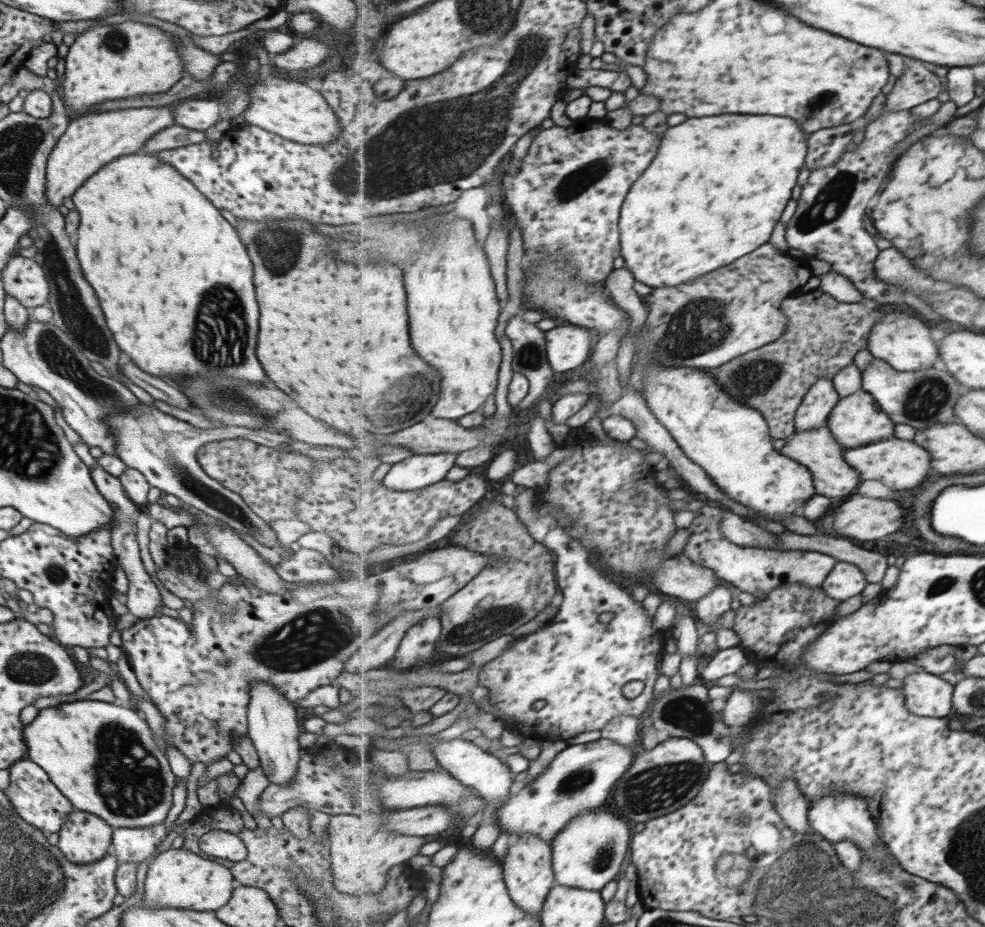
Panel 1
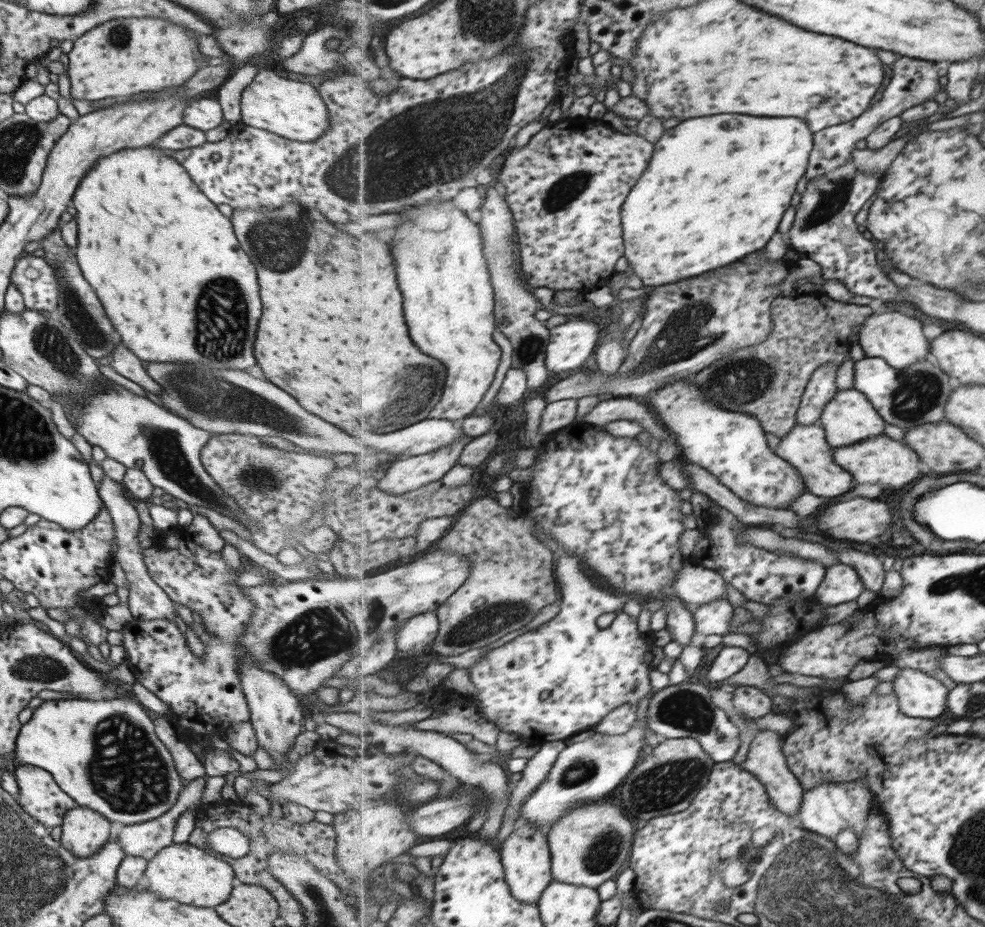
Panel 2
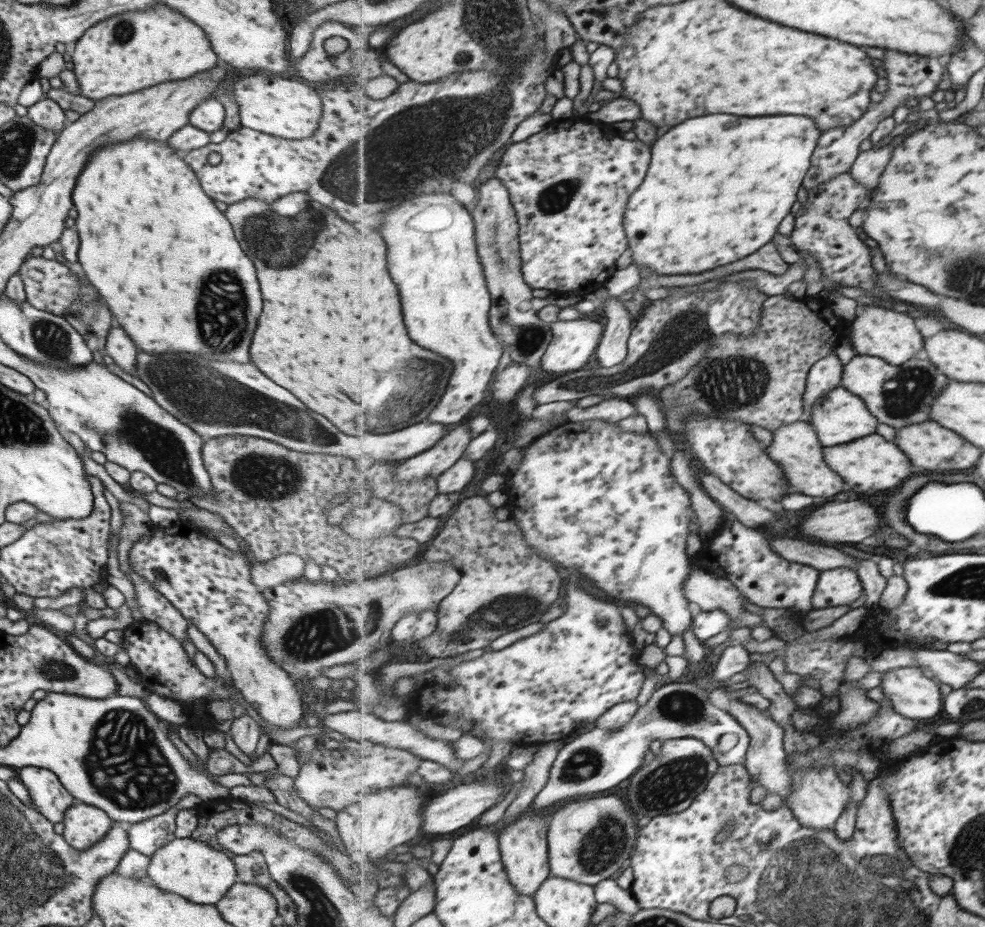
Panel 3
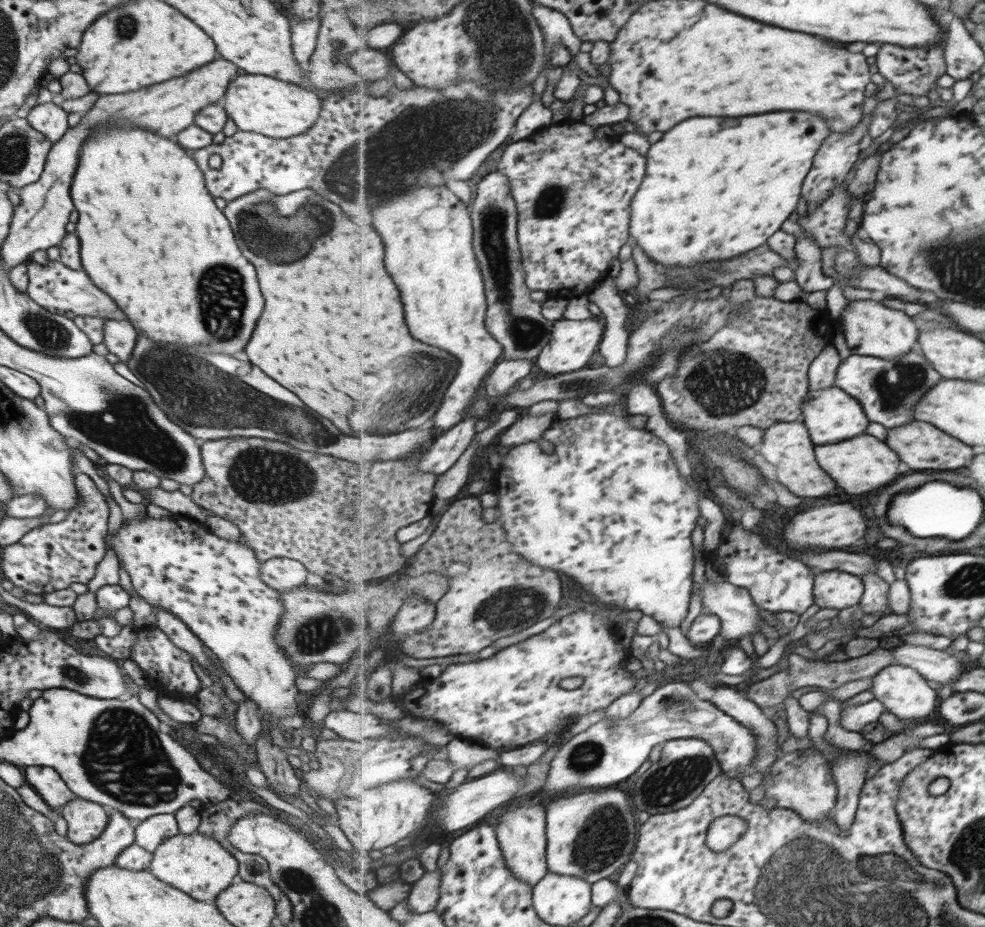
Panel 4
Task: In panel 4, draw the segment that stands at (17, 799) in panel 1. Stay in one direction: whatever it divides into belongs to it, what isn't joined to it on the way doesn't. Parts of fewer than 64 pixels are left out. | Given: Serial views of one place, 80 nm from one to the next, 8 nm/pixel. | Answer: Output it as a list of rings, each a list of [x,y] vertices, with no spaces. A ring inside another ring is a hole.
[[[26,766],[23,771],[25,784],[32,788],[52,811],[52,820],[66,802],[76,797],[57,772],[48,766]]]

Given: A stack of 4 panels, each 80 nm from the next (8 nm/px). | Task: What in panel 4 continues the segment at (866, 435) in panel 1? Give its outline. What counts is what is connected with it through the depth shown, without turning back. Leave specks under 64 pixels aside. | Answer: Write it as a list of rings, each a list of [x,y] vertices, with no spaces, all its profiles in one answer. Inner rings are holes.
[[[839,386],[812,390],[804,402],[802,421],[808,427],[812,441],[816,445],[830,445],[843,442],[861,435],[869,426],[869,417],[863,412],[864,407],[853,395],[847,394]]]

